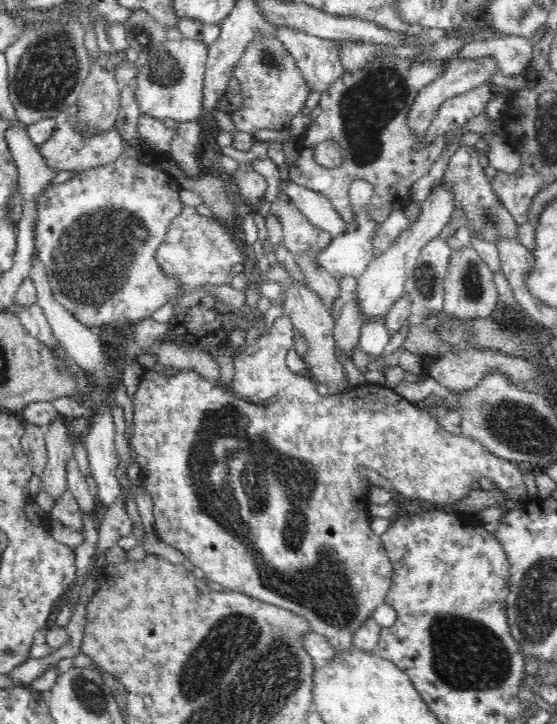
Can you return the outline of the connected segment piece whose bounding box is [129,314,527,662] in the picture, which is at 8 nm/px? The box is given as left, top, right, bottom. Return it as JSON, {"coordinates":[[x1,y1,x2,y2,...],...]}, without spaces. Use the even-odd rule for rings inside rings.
{"coordinates":[[283,314,274,321,268,334,251,338,247,347,234,357,235,374,227,388,191,369,150,375,132,398,134,412,129,446,147,461,145,468,142,468,140,484,153,500,154,528,159,540,180,550,186,559,204,571,208,580,222,585,224,591,240,592,302,616,313,629,312,633,304,636,304,649,316,662,322,662,330,660,334,656,335,649,338,653,353,650,354,634,372,617,376,608,385,604,385,598,392,585,393,567,389,556,381,536,370,529,372,516,369,513,368,494,365,494,368,478,360,472,361,466,379,472,392,482,396,492,402,494,404,498,408,500,420,498,440,506,442,504,453,506,458,500,466,498,480,478,491,480,494,487,507,492,510,506,515,507,527,501,527,491,524,476,515,463,490,454,490,451,473,438,446,431,442,424,438,424,438,418,434,415,432,407,422,408,406,400,397,390,366,382,359,386,350,386,342,396,332,396,329,393,321,396,316,389,318,384,308,374,295,374,286,364,288,350,294,347,294,332,291,318]]}

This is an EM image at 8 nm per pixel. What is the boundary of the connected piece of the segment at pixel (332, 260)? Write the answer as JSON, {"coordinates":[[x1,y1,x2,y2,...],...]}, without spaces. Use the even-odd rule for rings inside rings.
{"coordinates":[[355,180,350,186,350,203,354,211,354,220,344,234,337,235,324,248,316,260,317,266,328,271,334,278,353,276,358,282,360,275,368,268,369,262,376,256,373,252,372,238,376,236,379,224,370,220,367,208,373,195,373,187,365,180]]}

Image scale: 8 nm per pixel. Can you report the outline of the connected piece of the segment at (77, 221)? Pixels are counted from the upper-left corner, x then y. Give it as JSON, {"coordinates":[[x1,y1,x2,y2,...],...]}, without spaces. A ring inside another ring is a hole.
{"coordinates":[[123,155,115,162,112,162,112,164,78,172,70,176,69,180,64,183,50,185,44,190,44,194,38,196,37,215,35,216,36,230,34,230,34,253,45,266,54,298,65,307,68,312,71,312,76,317,76,320,94,329,97,327,107,328,114,326,119,328,127,325,135,325,138,321,151,317,158,308,162,308,162,306,170,302,176,294,182,292,182,287,180,287,178,279,176,279,176,277,168,277,168,275,164,273,164,269,160,268,160,263,156,261,156,250,158,250,158,247,164,242,173,218,176,218,183,208,179,199,181,189,176,178,166,173,163,169,155,169,146,166,137,158,128,158]]}

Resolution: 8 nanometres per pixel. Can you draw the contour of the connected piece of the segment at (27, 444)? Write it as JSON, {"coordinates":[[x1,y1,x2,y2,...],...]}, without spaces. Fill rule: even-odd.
{"coordinates":[[22,420,24,432,21,445,33,468,33,474,40,476,48,462,48,449,46,448,45,429]]}

